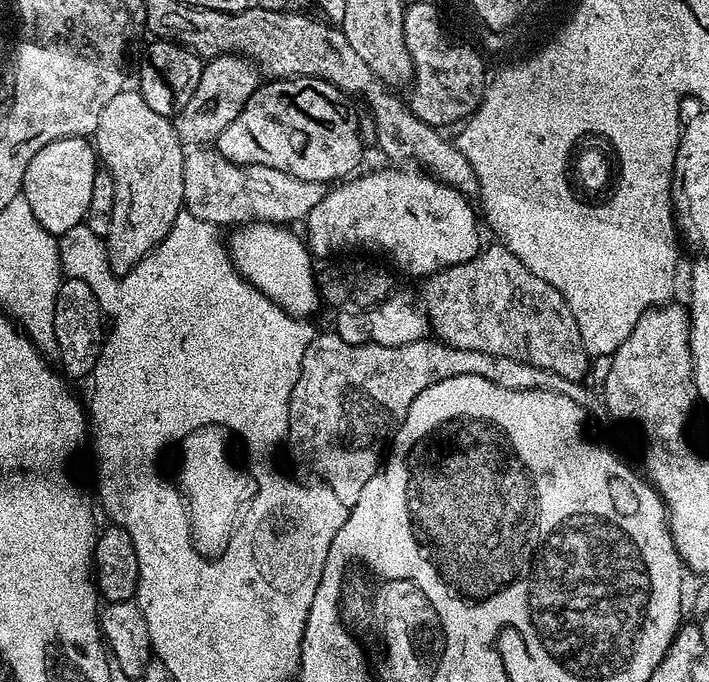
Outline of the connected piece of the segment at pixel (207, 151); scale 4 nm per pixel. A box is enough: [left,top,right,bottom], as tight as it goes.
[182,146,325,226]

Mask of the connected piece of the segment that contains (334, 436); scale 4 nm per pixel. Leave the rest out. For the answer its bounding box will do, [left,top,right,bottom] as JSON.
[286,330,592,493]

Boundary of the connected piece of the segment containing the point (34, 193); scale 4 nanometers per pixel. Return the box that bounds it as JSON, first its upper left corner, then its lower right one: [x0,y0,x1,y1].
[22,135,98,234]

